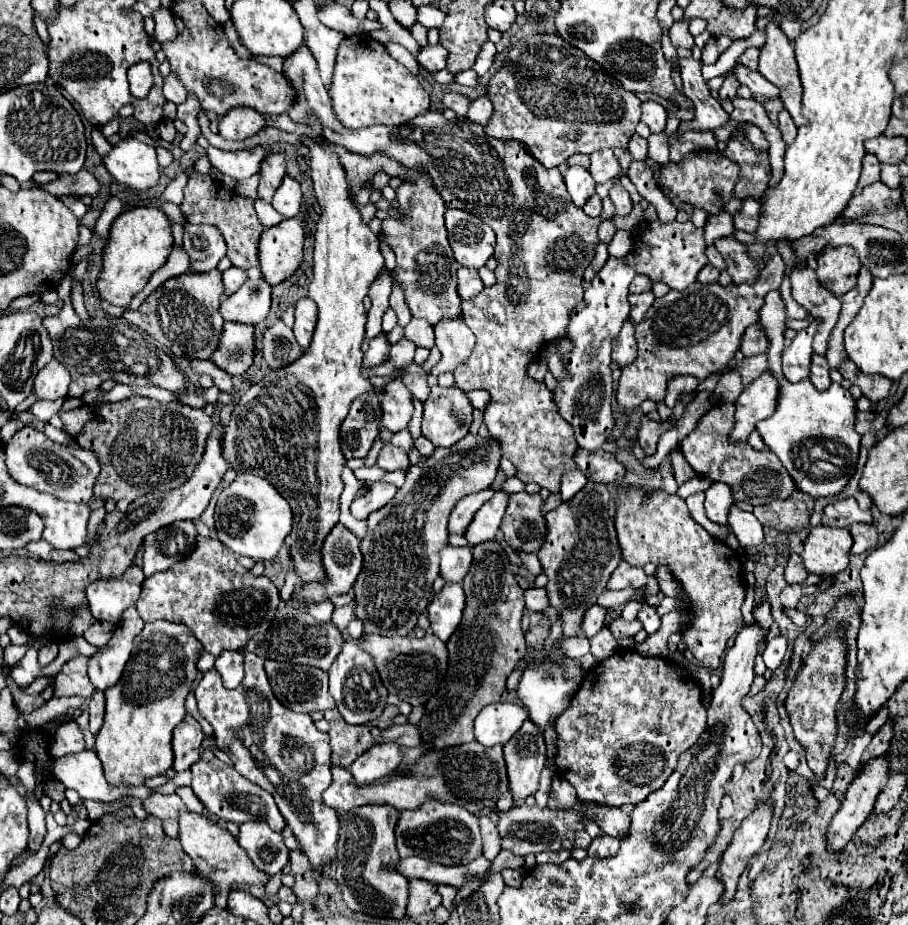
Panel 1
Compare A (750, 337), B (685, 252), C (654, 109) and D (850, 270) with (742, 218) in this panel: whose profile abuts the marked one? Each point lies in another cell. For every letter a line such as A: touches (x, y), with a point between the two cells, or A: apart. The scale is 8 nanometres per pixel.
A: apart
B: apart
C: apart
D: apart

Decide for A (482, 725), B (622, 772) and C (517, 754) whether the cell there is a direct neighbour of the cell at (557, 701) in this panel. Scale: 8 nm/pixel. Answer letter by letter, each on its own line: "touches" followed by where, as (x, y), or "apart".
A: touches (526, 709)
B: touches (569, 703)
C: touches (535, 723)

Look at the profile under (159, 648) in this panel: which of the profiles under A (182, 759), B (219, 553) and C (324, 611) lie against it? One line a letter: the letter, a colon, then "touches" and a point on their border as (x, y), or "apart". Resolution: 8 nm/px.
A: touches (171, 741)
B: touches (180, 623)
C: apart

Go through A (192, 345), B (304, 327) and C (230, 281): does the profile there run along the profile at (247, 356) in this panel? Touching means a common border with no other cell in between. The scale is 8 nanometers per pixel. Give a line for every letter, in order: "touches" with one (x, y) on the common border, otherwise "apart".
A: touches (219, 340)
B: apart
C: apart

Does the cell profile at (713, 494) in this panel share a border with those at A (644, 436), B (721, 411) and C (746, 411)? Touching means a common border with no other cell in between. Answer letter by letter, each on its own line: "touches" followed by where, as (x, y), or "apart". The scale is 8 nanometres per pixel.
A: apart
B: touches (729, 488)
C: apart

